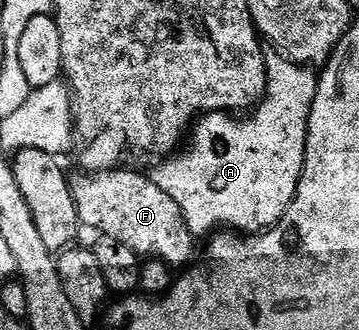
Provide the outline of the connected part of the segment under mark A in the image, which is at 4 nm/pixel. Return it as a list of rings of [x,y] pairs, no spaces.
[[[270,52],[266,55],[266,95],[261,102],[249,111],[245,116],[235,116],[230,112],[220,114],[203,114],[195,121],[192,127],[192,138],[194,134],[194,143],[191,144],[190,150],[183,149],[173,156],[167,157],[158,167],[152,171],[154,182],[180,204],[180,212],[184,212],[184,220],[188,228],[196,236],[210,236],[219,228],[229,228],[234,232],[241,232],[247,236],[251,234],[261,234],[263,230],[270,230],[288,212],[292,200],[298,191],[302,169],[306,163],[306,137],[308,136],[308,120],[312,112],[312,100],[316,100],[316,88],[318,87],[318,74],[311,67],[301,66],[299,62],[293,62],[290,58],[284,57],[281,52]]]

